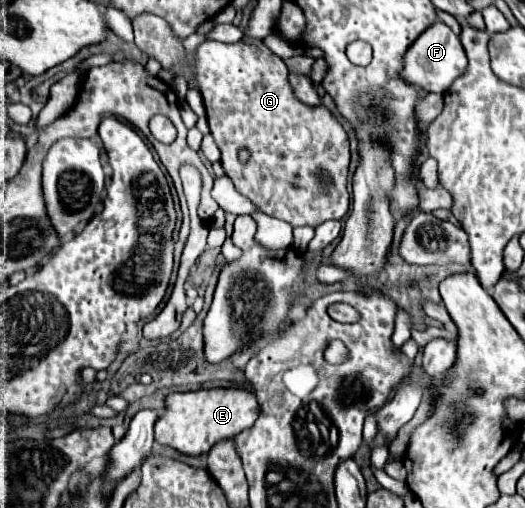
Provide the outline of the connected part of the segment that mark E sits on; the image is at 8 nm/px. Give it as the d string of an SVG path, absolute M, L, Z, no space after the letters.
M212 388L184 394L170 394L166 398L166 412L154 426L154 440L160 446L174 448L186 456L208 454L220 440L230 440L242 430L250 428L258 418L256 396L248 390L234 388Z

